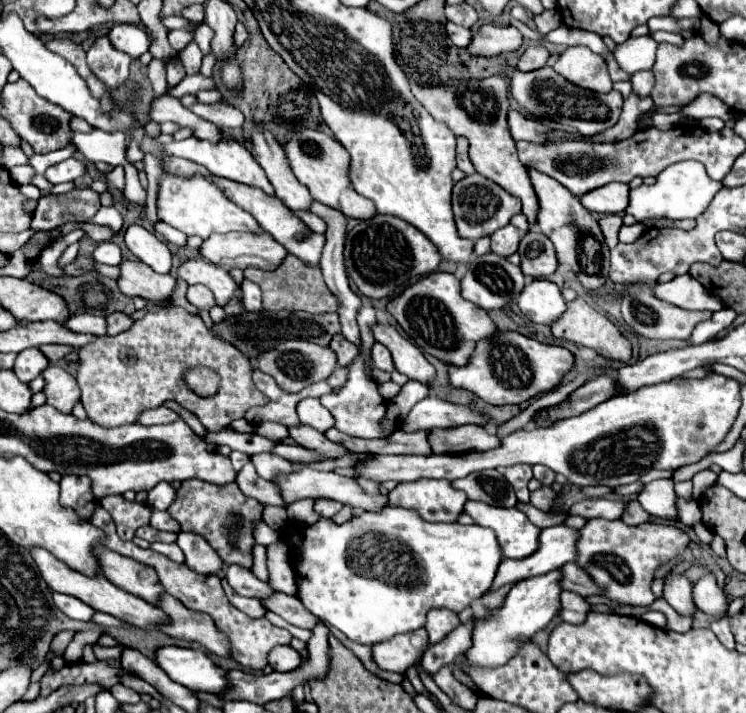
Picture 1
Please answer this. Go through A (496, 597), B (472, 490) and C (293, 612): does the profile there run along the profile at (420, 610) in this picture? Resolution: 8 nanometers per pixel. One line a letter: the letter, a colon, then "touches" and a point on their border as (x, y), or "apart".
A: touches (482, 596)
B: apart
C: touches (307, 608)

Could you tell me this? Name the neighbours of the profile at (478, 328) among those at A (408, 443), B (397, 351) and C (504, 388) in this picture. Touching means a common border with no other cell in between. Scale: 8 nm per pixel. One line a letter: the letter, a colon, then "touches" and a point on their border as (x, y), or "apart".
A: apart
B: touches (416, 344)
C: touches (472, 351)

